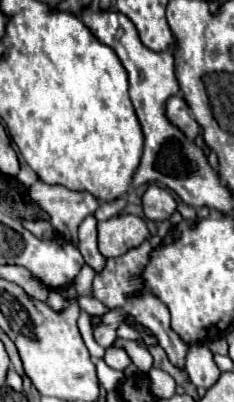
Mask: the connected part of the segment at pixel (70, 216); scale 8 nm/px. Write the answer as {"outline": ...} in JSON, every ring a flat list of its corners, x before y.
{"outline":[[36,182,28,188,28,196,34,206,44,210,52,226,66,238,78,244,78,226,94,210,100,206,98,200,88,192,72,192,64,186,48,186,44,182]]}

